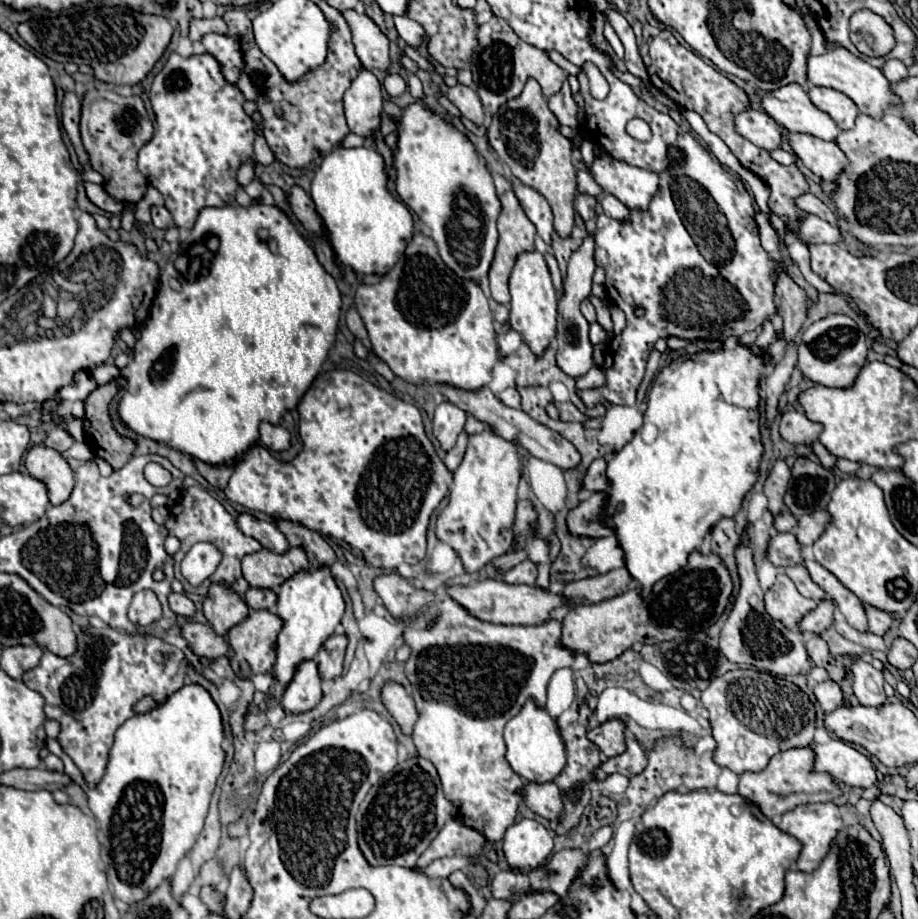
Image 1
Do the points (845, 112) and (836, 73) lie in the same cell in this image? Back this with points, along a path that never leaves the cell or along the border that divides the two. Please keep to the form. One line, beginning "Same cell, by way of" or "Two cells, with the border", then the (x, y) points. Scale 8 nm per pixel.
Two cells, with the border (808, 85), (833, 88), (833, 90), (842, 92), (855, 102), (860, 113)

